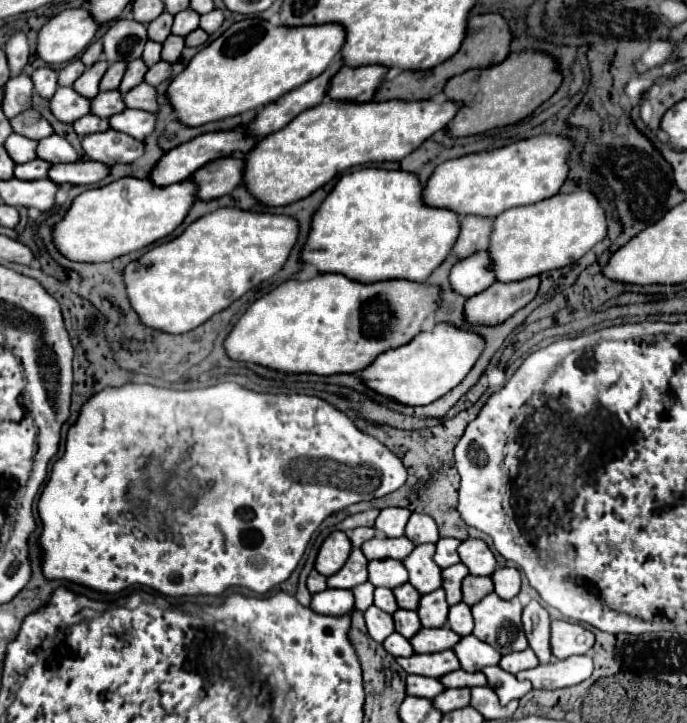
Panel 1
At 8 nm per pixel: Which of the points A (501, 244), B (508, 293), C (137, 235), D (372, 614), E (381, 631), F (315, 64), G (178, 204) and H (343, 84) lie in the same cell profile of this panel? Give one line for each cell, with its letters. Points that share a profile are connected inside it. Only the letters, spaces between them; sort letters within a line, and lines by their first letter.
A
B
C G
D E
F
H

